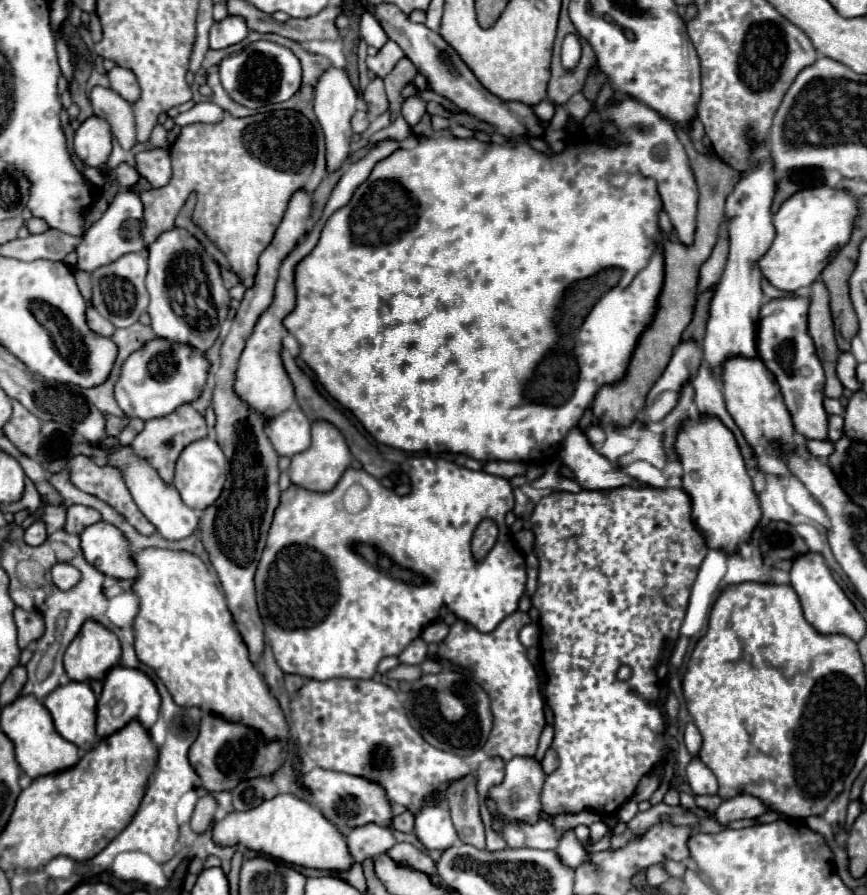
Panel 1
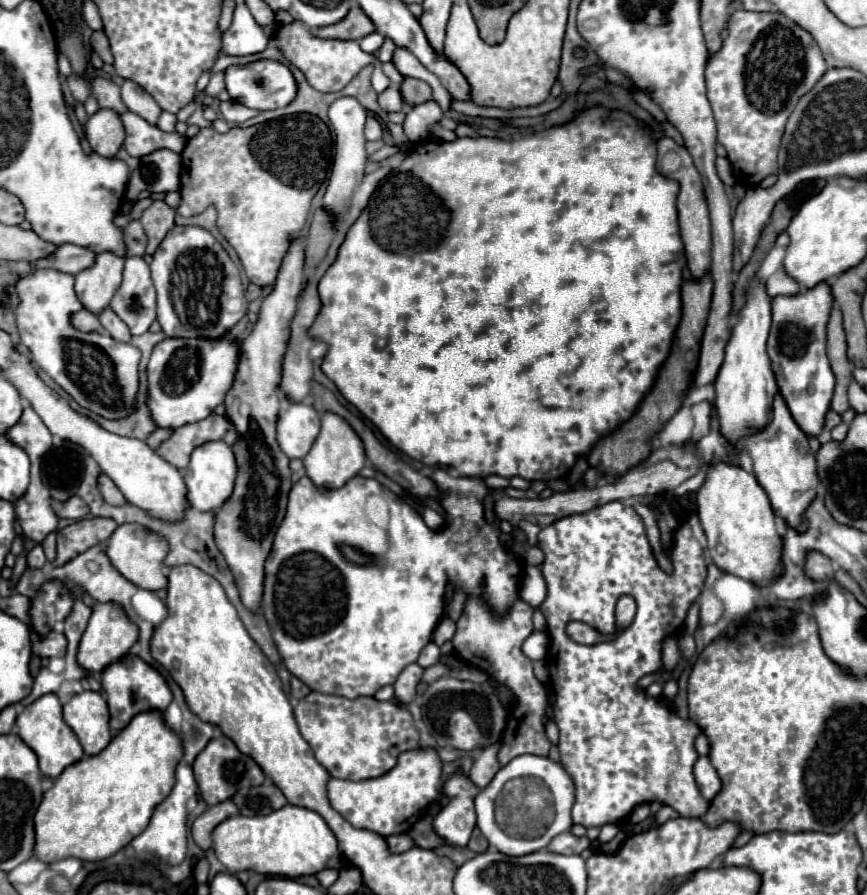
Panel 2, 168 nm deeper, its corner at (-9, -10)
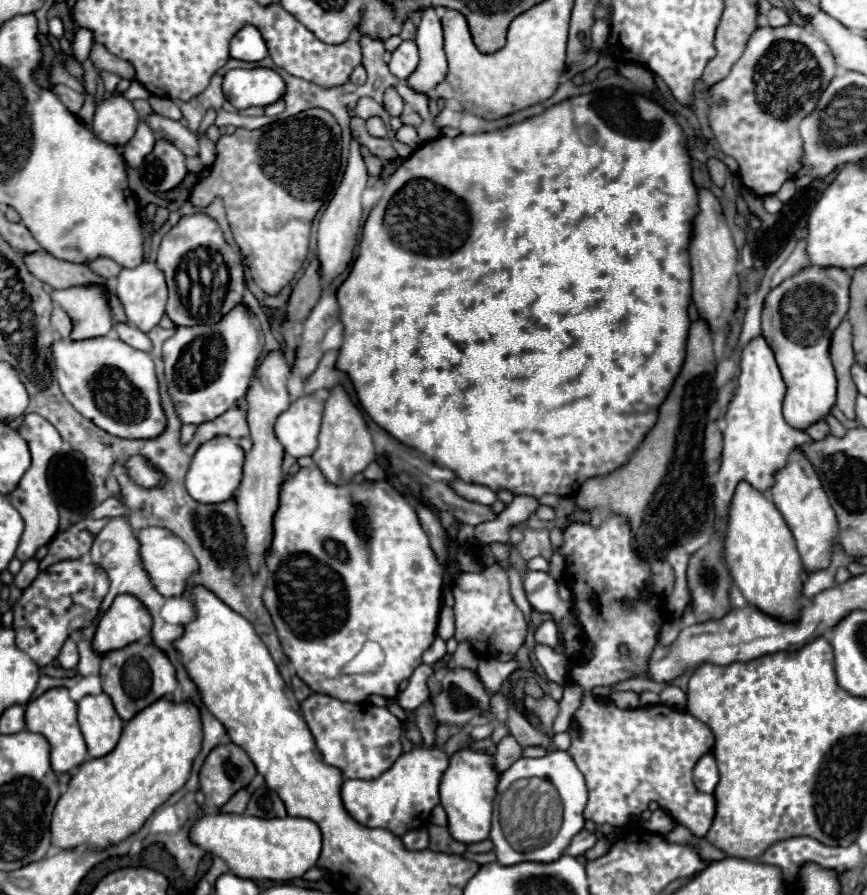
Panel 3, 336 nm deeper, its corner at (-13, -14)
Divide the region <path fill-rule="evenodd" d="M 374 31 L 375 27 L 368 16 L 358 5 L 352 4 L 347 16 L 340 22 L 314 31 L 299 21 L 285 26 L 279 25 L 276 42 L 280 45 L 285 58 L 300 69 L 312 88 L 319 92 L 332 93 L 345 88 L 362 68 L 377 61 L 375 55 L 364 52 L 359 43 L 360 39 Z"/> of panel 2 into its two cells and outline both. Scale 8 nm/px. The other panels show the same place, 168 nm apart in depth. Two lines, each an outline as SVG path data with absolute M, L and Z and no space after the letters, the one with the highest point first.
M352 4L348 14L337 24L324 26L313 31L314 36L334 40L357 40L375 31L372 22L358 5Z
M299 21L285 26L279 25L276 42L280 45L285 58L300 69L310 86L324 93L339 92L362 68L377 61L375 55L362 50L359 41L318 38L311 29Z

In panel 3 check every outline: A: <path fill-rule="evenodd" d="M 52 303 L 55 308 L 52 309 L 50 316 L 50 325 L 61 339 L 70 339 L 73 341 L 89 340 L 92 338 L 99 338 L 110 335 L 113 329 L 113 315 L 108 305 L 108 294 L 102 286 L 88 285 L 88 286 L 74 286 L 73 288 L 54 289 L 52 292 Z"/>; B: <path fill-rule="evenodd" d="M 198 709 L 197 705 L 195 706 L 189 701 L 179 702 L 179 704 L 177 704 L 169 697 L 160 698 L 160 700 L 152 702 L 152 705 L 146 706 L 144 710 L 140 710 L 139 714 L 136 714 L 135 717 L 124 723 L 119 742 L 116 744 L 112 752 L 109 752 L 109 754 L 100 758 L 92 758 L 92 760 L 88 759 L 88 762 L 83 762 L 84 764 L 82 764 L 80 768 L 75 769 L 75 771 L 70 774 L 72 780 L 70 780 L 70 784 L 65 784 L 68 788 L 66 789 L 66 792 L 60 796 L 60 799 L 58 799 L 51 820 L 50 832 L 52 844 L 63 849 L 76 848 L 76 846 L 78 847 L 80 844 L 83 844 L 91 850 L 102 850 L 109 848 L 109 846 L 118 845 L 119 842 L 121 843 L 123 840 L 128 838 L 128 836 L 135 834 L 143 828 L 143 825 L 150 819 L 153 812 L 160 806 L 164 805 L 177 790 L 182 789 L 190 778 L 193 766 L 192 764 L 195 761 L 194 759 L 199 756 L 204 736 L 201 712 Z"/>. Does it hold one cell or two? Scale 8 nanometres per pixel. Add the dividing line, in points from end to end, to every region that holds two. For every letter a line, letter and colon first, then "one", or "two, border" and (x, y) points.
A: two, border (55, 305), (68, 316), (71, 322), (69, 338)
B: one

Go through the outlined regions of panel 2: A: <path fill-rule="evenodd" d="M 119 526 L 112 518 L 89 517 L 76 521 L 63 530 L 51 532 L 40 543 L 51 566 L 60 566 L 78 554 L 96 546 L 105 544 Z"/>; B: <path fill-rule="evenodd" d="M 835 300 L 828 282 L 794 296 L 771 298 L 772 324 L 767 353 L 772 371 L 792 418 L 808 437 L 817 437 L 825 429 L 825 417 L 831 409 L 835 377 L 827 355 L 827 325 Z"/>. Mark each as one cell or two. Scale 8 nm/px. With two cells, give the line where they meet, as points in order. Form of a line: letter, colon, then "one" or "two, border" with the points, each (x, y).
A: two, border (57, 534), (56, 556), (51, 565)
B: one

